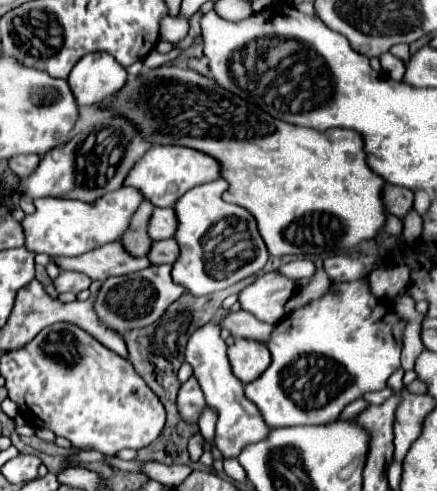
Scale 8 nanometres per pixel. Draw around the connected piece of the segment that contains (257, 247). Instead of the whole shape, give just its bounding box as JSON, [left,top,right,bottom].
[150,179,268,295]

